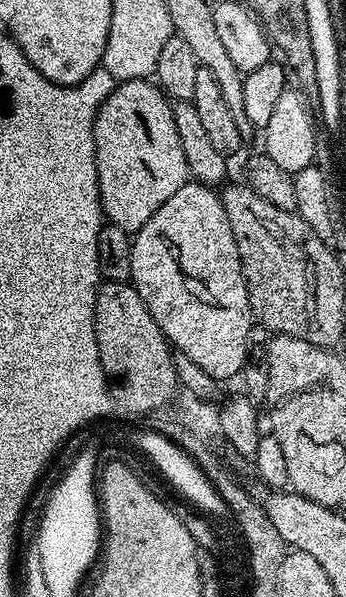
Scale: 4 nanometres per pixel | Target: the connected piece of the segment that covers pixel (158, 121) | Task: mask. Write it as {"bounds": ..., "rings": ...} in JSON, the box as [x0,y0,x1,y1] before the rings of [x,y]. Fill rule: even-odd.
{"bounds":[94,78,191,232],"rings":[[[149,78],[123,79],[100,105],[94,118],[94,160],[103,216],[120,229],[135,232],[144,221],[191,178],[188,161],[184,161],[184,145],[176,133],[176,117],[171,100],[157,82]]]}

